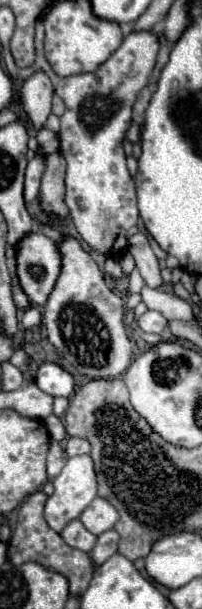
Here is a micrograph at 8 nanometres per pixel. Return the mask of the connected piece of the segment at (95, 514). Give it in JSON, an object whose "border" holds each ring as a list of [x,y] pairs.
{"border":[[[95,497],[79,519],[83,521],[83,525],[93,535],[101,535],[101,533],[113,529],[113,525],[119,521],[119,513],[117,513],[117,509],[107,499]]]}

